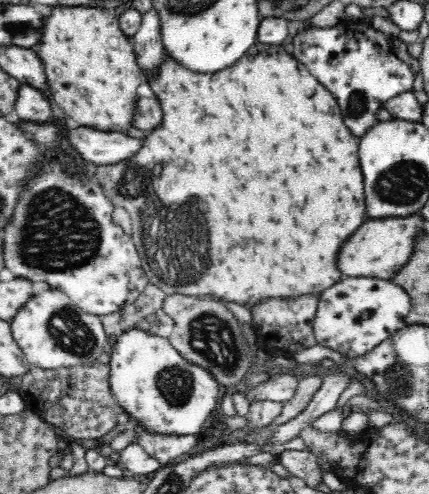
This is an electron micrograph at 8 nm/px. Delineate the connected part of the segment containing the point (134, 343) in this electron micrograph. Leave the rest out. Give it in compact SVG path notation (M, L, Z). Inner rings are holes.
M132 329L118 336L117 343L109 350L110 385L114 398L122 407L122 412L128 416L131 424L136 423L142 431L152 435L188 436L202 434L202 426L208 418L213 418L212 412L219 406L220 388L213 376L188 362L170 344L166 337L150 335L141 329Z

